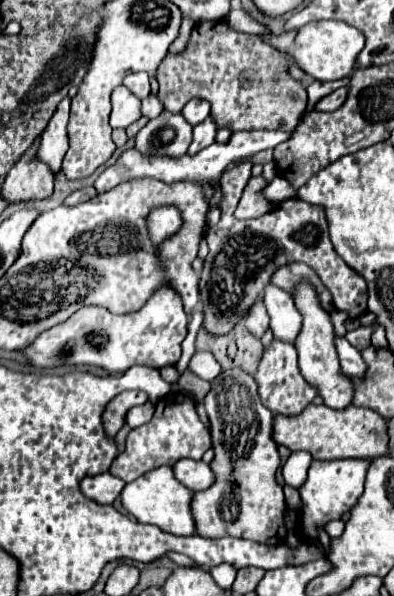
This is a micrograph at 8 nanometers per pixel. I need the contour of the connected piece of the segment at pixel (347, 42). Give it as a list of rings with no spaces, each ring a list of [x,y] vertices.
[[[321,20],[305,24],[295,38],[293,60],[315,80],[343,80],[355,70],[359,52],[365,46],[365,36],[361,30],[339,22],[339,20]]]

